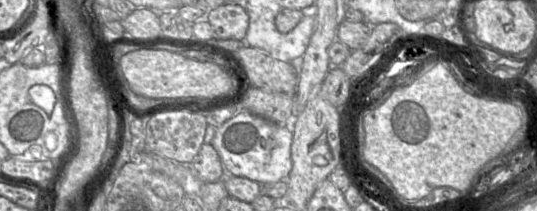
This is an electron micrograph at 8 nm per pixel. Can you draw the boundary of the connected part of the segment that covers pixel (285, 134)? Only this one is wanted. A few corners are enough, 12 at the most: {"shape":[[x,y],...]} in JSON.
{"shape":[[239,109],[211,144],[226,174],[268,184],[292,170],[290,124]]}

